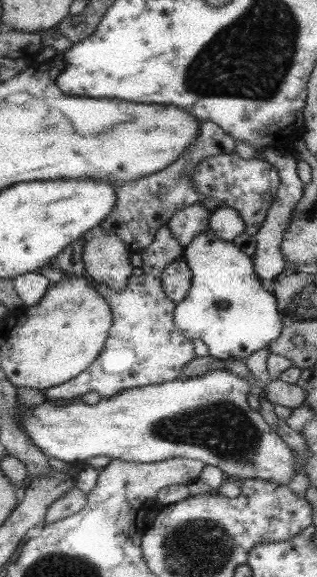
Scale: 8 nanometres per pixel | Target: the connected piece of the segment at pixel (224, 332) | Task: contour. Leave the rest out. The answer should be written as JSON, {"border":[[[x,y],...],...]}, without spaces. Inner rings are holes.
{"border":[[[207,226],[183,246],[181,259],[191,271],[191,284],[185,299],[174,306],[173,321],[184,338],[189,341],[199,339],[207,347],[209,356],[224,362],[228,358],[248,360],[255,351],[266,348],[280,336],[282,322],[276,301],[268,286],[255,274],[251,256],[247,256],[232,242],[219,240],[215,232]],[[221,302],[227,302],[226,309],[219,306]]]}

